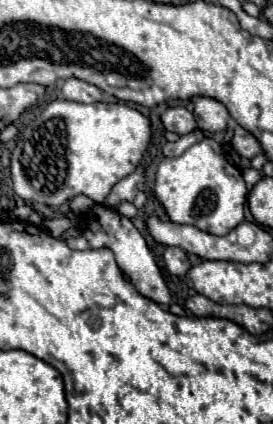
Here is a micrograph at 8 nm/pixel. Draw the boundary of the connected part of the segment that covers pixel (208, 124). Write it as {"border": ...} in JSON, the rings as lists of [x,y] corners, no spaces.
{"border":[[[195,98],[195,116],[203,132],[221,132],[229,122],[227,108],[213,98]]]}

